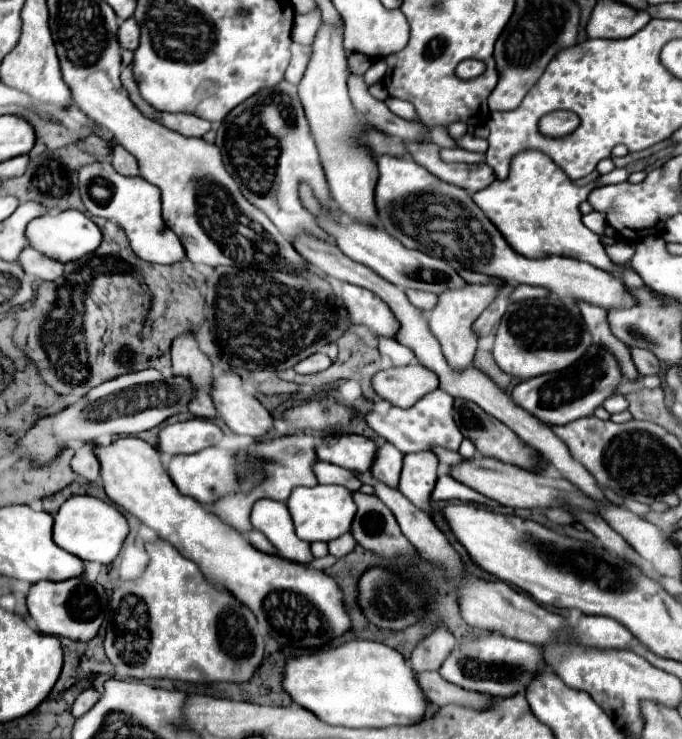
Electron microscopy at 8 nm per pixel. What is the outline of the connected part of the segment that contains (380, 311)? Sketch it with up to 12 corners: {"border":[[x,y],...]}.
{"border":[[343,283],[353,327],[397,337],[397,317],[371,291]]}

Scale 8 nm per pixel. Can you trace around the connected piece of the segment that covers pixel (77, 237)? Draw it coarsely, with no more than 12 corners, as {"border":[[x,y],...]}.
{"border":[[77,209],[27,225],[27,243],[69,263],[101,243],[99,227]]}

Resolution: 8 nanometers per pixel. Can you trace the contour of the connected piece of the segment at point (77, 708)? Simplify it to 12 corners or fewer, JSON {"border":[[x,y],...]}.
{"border":[[95,689],[83,691],[73,703],[73,715],[85,715],[99,701]]}

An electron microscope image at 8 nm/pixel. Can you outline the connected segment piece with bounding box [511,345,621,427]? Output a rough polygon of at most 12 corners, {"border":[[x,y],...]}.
{"border":[[607,349],[521,381],[515,405],[543,425],[591,415],[621,373]]}

